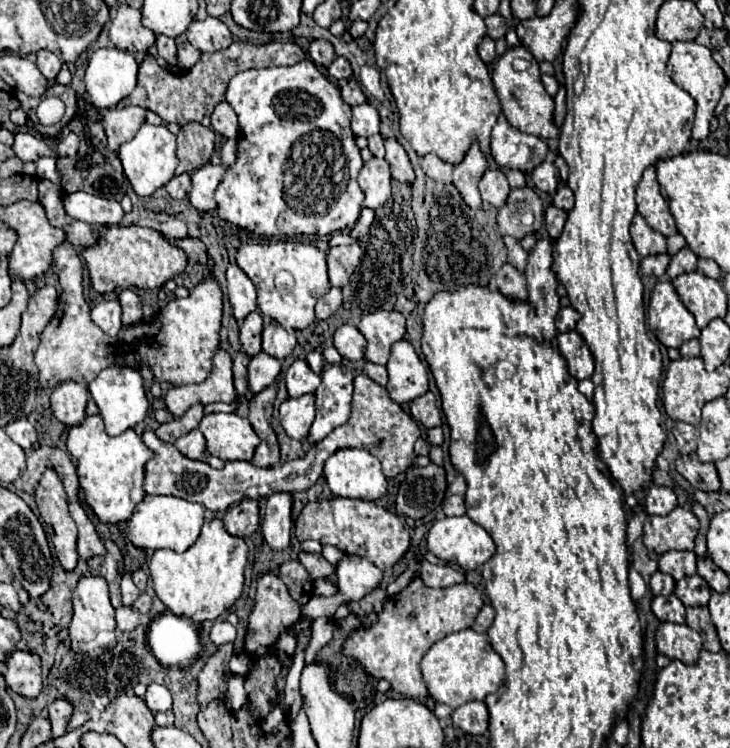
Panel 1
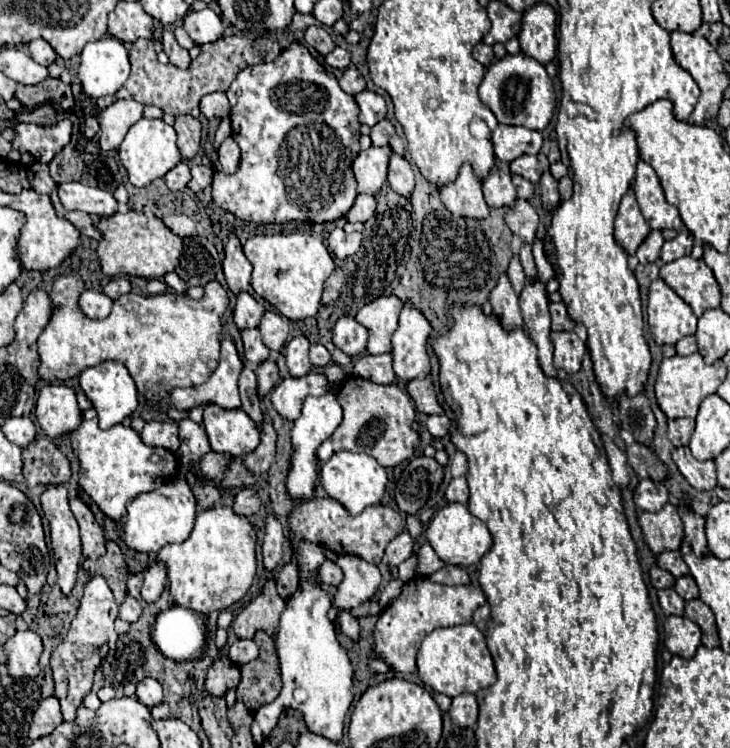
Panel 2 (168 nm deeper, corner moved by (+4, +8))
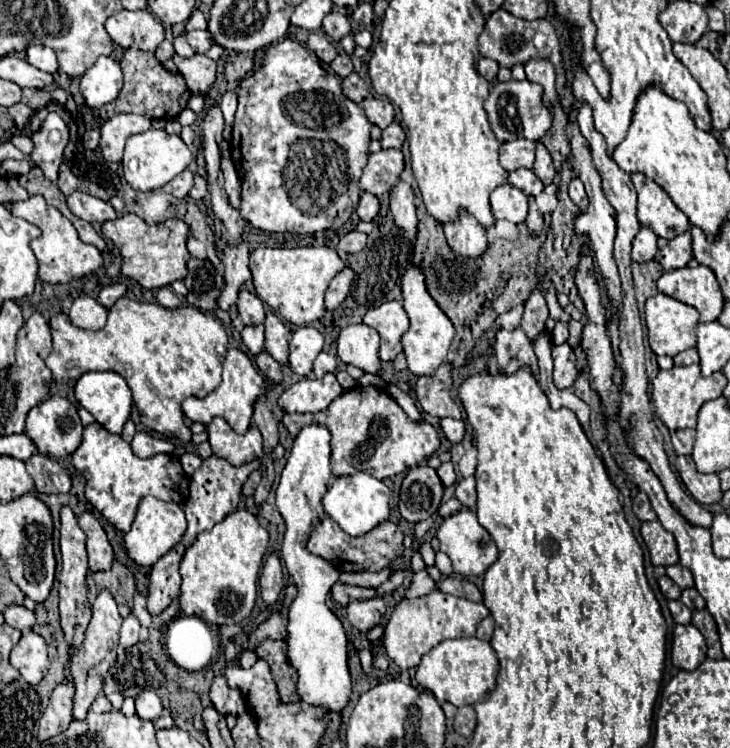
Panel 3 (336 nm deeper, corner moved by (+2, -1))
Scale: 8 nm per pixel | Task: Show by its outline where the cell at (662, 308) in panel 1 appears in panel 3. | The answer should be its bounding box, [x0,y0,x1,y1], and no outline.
[646,293,698,355]

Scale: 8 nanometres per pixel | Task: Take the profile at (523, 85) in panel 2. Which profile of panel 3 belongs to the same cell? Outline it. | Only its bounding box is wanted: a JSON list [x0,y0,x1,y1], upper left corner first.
[484,79,552,143]

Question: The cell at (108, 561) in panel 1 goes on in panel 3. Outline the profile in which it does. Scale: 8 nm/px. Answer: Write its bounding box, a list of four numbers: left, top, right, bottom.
[90,561,136,615]

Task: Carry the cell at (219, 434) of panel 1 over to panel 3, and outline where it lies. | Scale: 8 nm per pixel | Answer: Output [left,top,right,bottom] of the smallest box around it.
[208,417,262,465]

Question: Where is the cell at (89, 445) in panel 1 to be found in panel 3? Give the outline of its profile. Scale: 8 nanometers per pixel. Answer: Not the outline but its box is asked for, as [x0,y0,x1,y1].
[72,423,188,531]

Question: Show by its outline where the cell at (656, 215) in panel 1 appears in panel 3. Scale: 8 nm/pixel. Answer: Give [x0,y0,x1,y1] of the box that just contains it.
[632,173,690,241]

